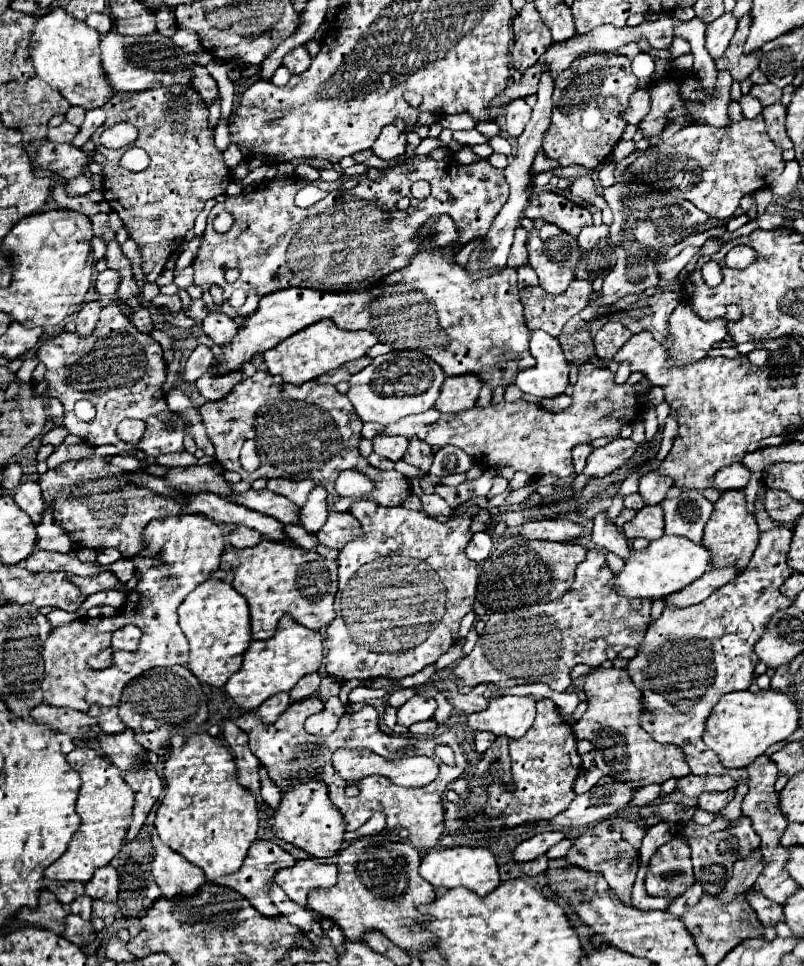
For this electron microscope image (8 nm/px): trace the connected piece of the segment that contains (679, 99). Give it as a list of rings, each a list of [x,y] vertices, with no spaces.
[[[671,71],[669,75],[665,75],[661,81],[655,81],[649,85],[649,93],[651,93],[651,111],[649,115],[639,123],[639,129],[643,131],[645,137],[651,139],[651,145],[655,143],[655,137],[667,127],[667,123],[671,121],[679,121],[679,123],[709,123],[713,127],[725,127],[729,125],[729,115],[727,115],[727,105],[731,103],[729,97],[729,89],[731,89],[733,77],[729,75],[729,71],[719,71],[717,77],[717,85],[715,85],[715,93],[707,95],[701,87],[701,83],[691,77],[691,73],[675,73]]]

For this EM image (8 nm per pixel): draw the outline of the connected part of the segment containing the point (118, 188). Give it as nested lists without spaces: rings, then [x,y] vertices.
[[[171,85],[155,91],[115,93],[103,109],[107,113],[105,127],[119,121],[135,125],[139,131],[135,145],[145,149],[151,157],[149,167],[141,173],[111,171],[111,165],[119,163],[121,151],[99,147],[107,157],[107,163],[103,165],[105,201],[121,217],[129,237],[133,237],[143,251],[145,281],[155,281],[169,255],[185,241],[185,233],[193,227],[205,201],[225,193],[233,177],[229,177],[223,153],[213,143],[215,129],[209,127],[207,103],[203,103],[193,87]]]

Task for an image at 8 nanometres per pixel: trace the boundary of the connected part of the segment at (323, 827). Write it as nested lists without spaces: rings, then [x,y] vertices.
[[[309,779],[309,781],[297,783],[295,787],[289,787],[287,791],[281,791],[279,807],[271,813],[267,823],[275,837],[279,837],[319,859],[331,857],[333,853],[337,853],[341,849],[343,833],[345,833],[341,813],[329,801],[327,785],[319,779]]]

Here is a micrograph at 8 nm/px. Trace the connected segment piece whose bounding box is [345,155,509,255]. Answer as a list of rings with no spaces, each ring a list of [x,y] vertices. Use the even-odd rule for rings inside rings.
[[[415,155],[407,159],[399,171],[389,169],[381,181],[369,181],[367,177],[359,177],[357,185],[349,189],[345,195],[355,195],[355,199],[371,199],[371,203],[379,203],[379,207],[387,207],[387,211],[391,211],[391,217],[393,217],[393,201],[397,201],[399,197],[409,197],[411,205],[405,211],[405,221],[399,221],[399,247],[407,245],[407,251],[411,251],[413,255],[421,247],[419,239],[413,239],[415,235],[421,235],[415,233],[415,229],[419,229],[429,217],[439,213],[447,213],[453,217],[459,215],[459,221],[455,221],[455,225],[459,225],[461,231],[459,245],[475,237],[483,237],[487,233],[487,227],[491,227],[491,219],[501,211],[503,203],[507,201],[509,185],[503,175],[503,169],[495,169],[485,159],[471,165],[461,165],[453,157],[449,157],[449,161],[433,161],[425,155]],[[419,179],[427,179],[431,183],[431,195],[423,201],[411,197],[409,193],[411,185]]]

